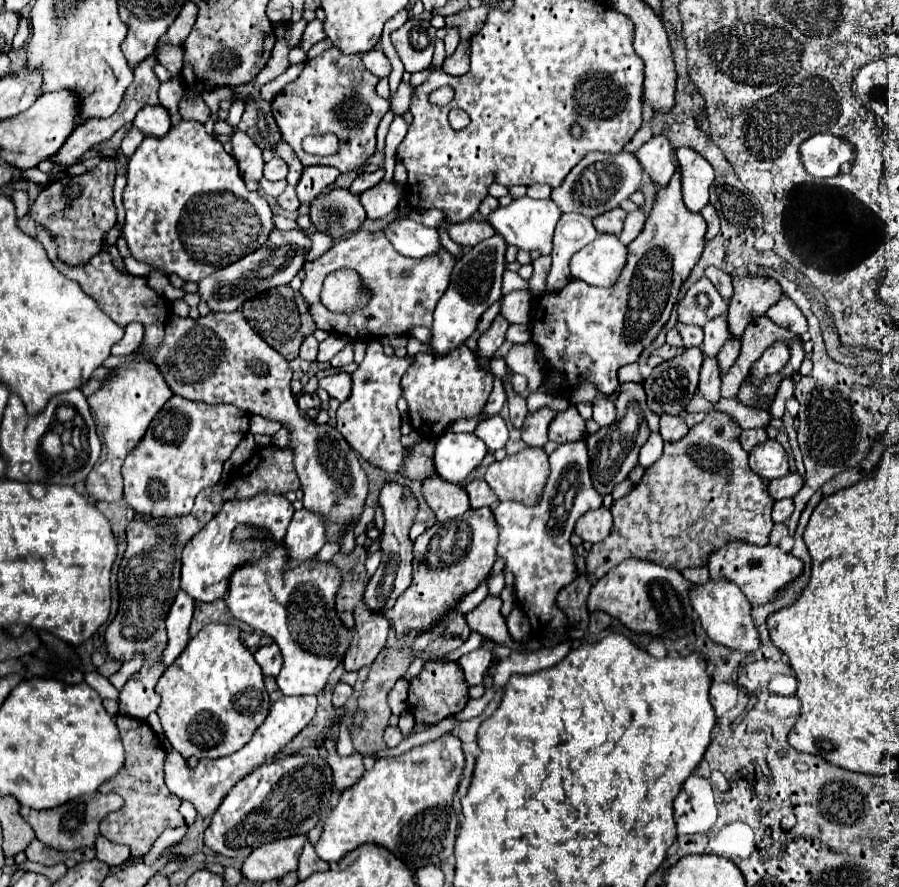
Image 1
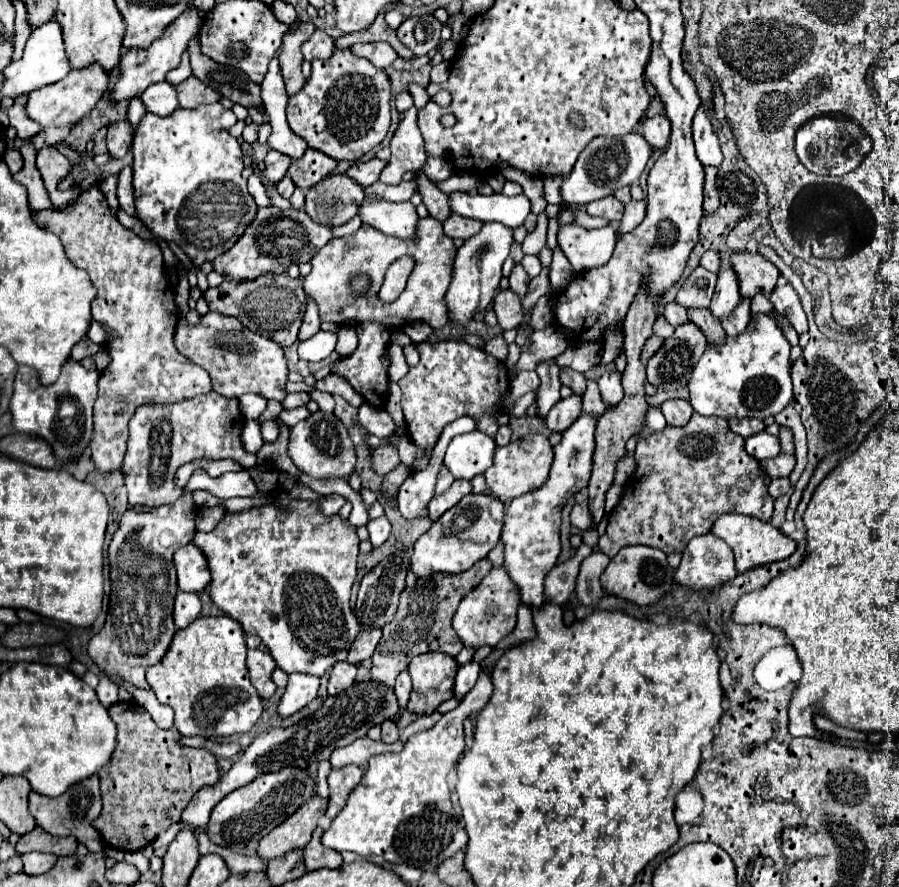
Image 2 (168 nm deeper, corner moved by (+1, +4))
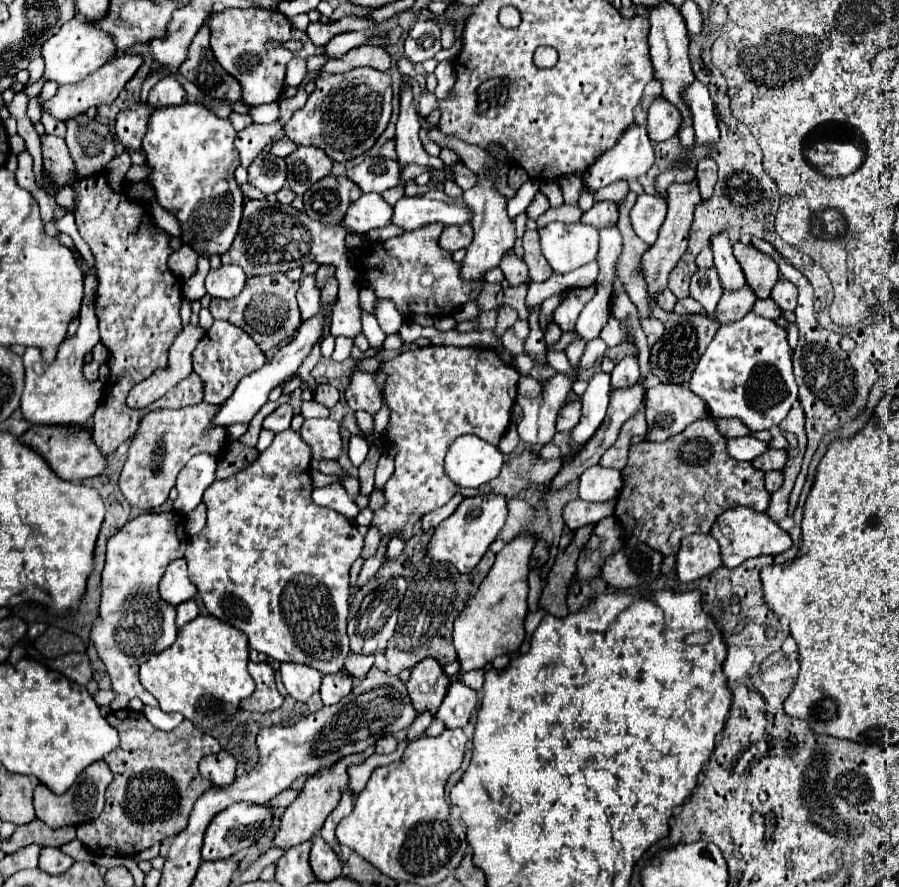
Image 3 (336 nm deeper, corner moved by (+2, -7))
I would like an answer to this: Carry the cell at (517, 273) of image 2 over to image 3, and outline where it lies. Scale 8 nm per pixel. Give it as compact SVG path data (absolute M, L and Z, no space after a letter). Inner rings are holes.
M514 249L506 251L506 255L500 261L500 269L504 271L504 277L508 279L510 285L518 285L528 281L528 267L526 263L514 253Z

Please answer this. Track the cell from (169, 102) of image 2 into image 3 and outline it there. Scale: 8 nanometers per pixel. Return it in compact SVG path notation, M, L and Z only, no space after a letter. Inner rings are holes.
M176 75L160 79L148 95L148 103L152 107L166 107L166 105L182 105L186 101L186 91L178 83Z

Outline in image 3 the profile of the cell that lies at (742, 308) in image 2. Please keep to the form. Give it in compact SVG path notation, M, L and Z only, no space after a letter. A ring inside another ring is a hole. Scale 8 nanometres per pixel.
M748 285L734 289L734 291L726 291L722 295L714 315L720 323L730 323L734 319L742 319L742 315L752 311L754 301L756 301L756 295Z

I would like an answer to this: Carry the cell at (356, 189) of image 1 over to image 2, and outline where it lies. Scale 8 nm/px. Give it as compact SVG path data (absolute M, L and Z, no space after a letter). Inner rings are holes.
M369 160L369 162L361 162L361 164L353 164L349 170L347 170L347 176L353 178L359 186L367 188L371 186L373 182L379 180L379 172L385 168L385 162L383 160Z

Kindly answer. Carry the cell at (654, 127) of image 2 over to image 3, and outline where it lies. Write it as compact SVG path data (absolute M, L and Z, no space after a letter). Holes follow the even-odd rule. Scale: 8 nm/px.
M658 95L648 111L648 135L652 141L666 141L678 133L682 115L676 105Z

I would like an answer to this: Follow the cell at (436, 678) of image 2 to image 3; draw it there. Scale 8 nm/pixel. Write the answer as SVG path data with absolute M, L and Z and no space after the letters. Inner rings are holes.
M432 657L422 659L418 665L412 667L412 675L406 683L408 695L412 699L412 705L418 713L422 711L432 711L436 713L448 687L448 675L440 667L440 663Z

